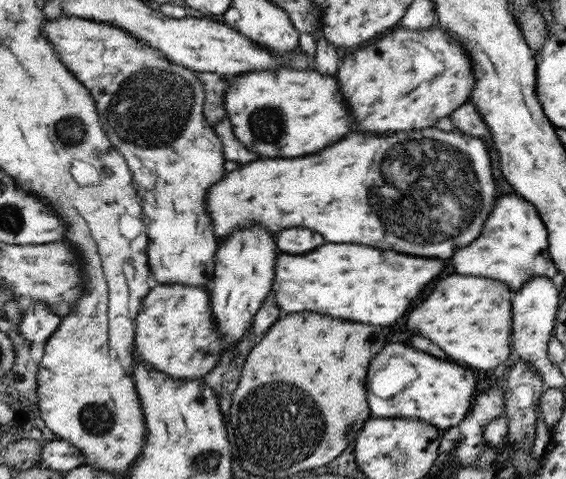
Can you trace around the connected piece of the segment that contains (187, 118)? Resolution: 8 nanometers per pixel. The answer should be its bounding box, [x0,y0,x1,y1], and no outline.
[45,16,225,286]

